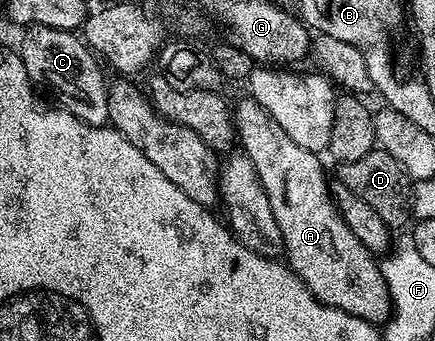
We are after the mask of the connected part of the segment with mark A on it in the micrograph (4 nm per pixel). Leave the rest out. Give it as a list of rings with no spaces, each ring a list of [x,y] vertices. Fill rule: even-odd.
[[[252,97],[244,98],[237,104],[234,102],[231,107],[235,139],[239,147],[241,143],[240,150],[249,158],[251,165],[255,165],[255,173],[267,193],[271,213],[275,213],[275,225],[281,234],[281,246],[287,266],[303,280],[309,292],[320,303],[343,309],[345,313],[351,313],[374,325],[384,324],[391,314],[391,304],[381,264],[355,234],[351,233],[347,221],[343,221],[337,206],[333,204],[333,195],[329,192],[331,179],[330,176],[325,176],[325,167],[321,164],[322,156],[318,152],[303,149],[303,145],[298,145],[296,141],[291,141],[279,121],[275,121],[275,117],[271,117],[271,113],[263,109],[263,105],[259,105]]]

